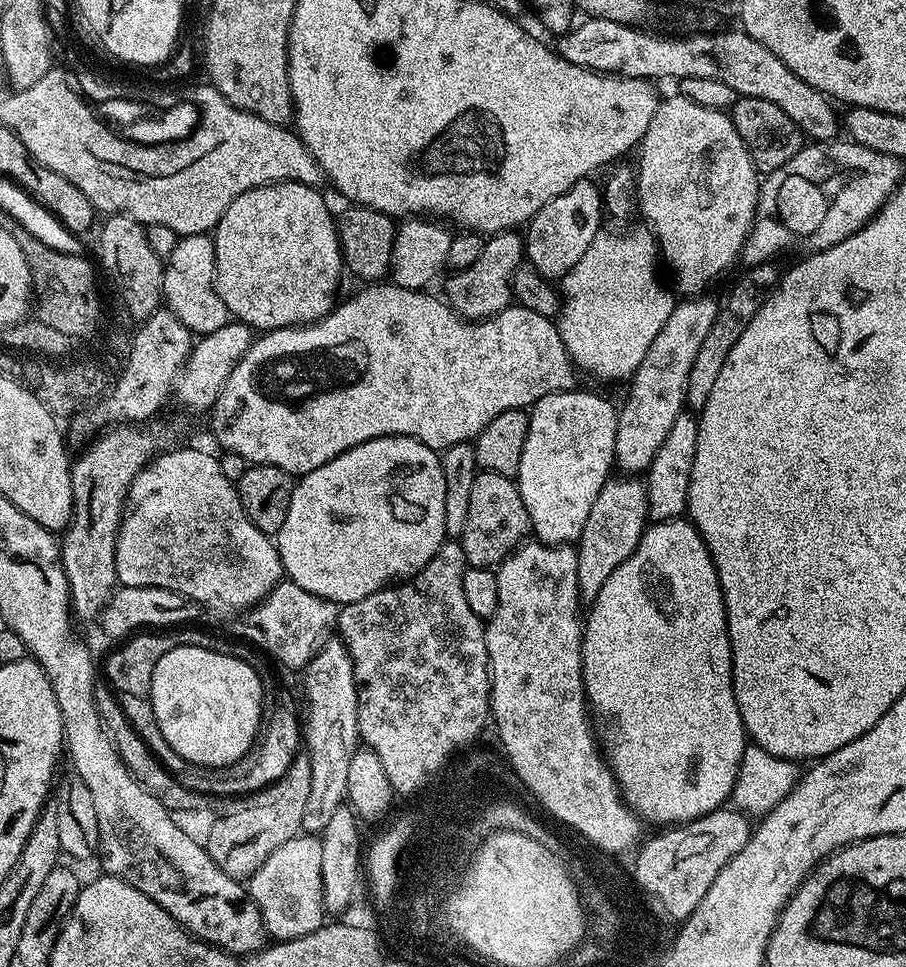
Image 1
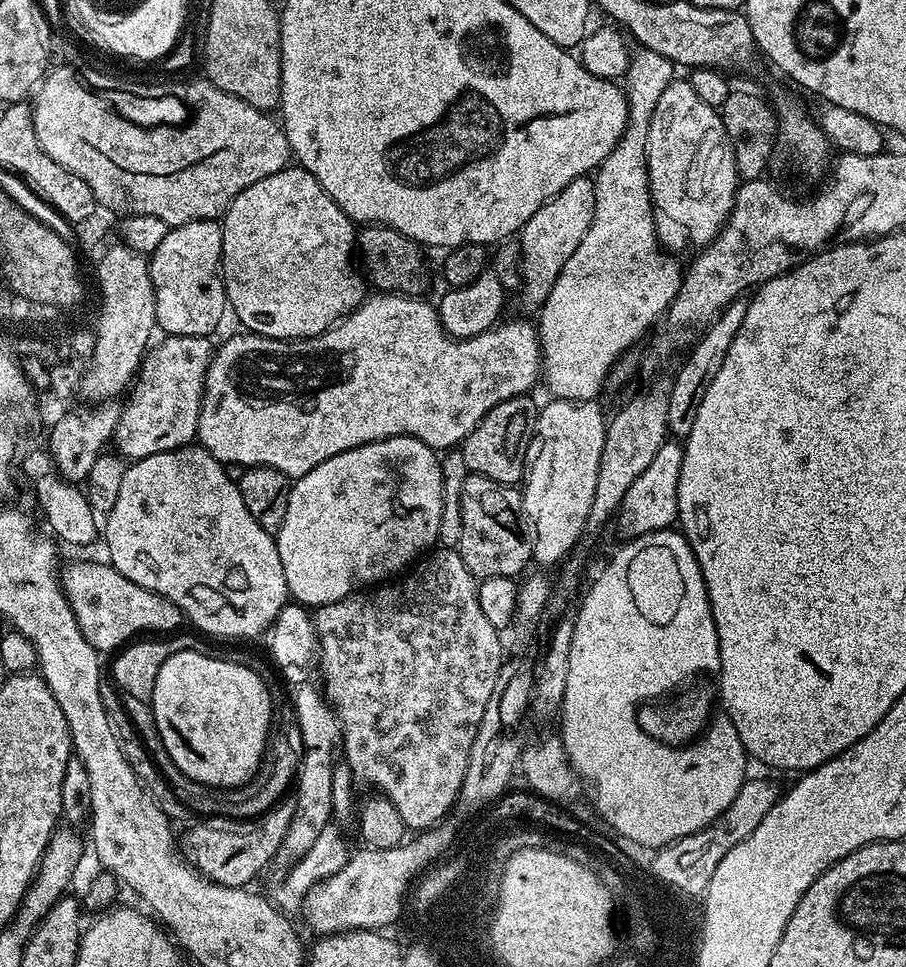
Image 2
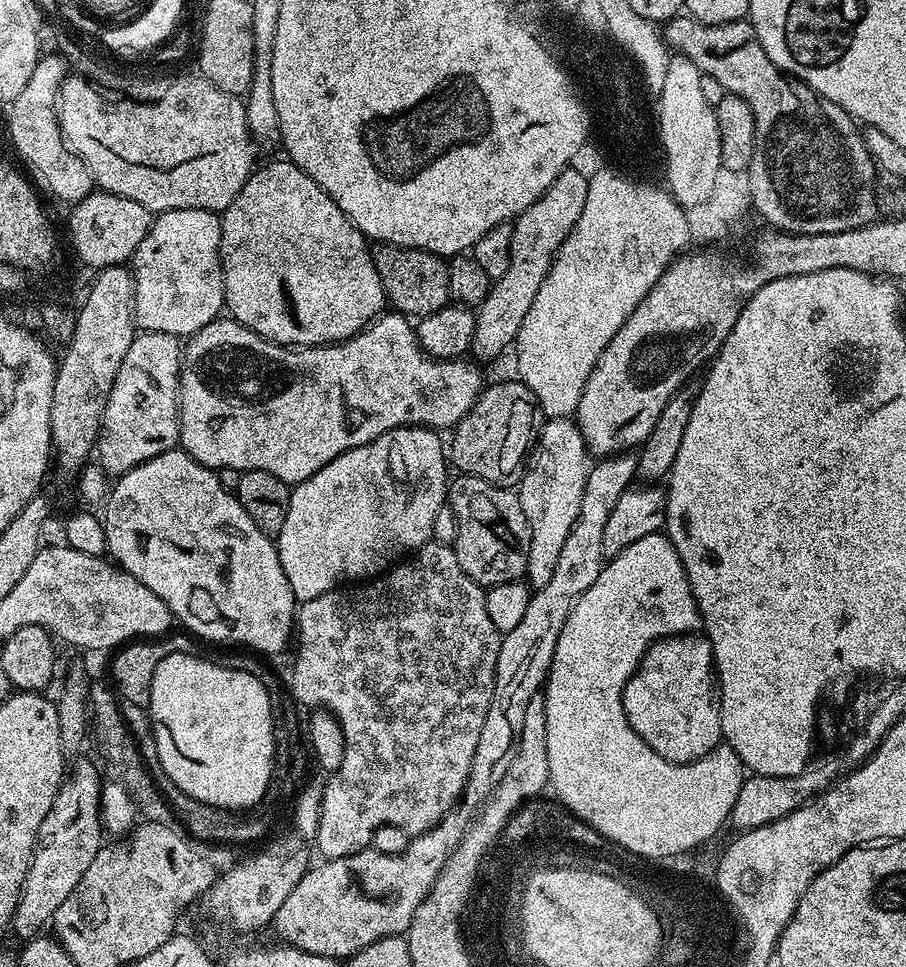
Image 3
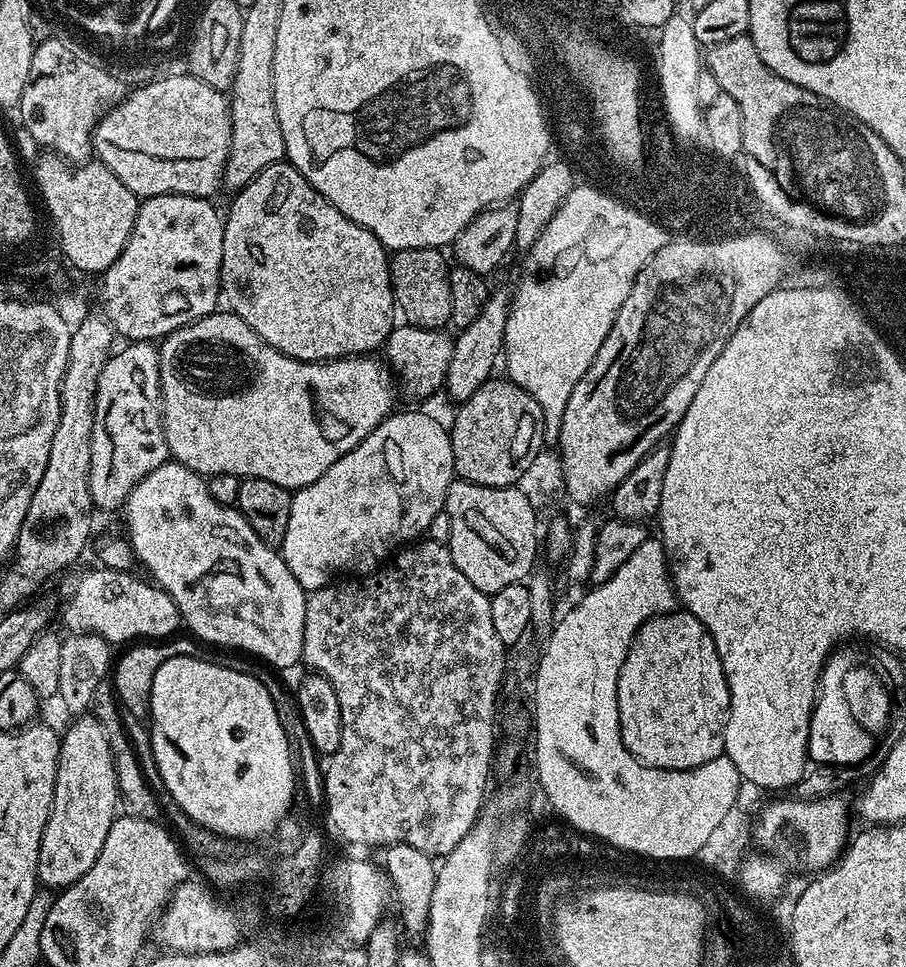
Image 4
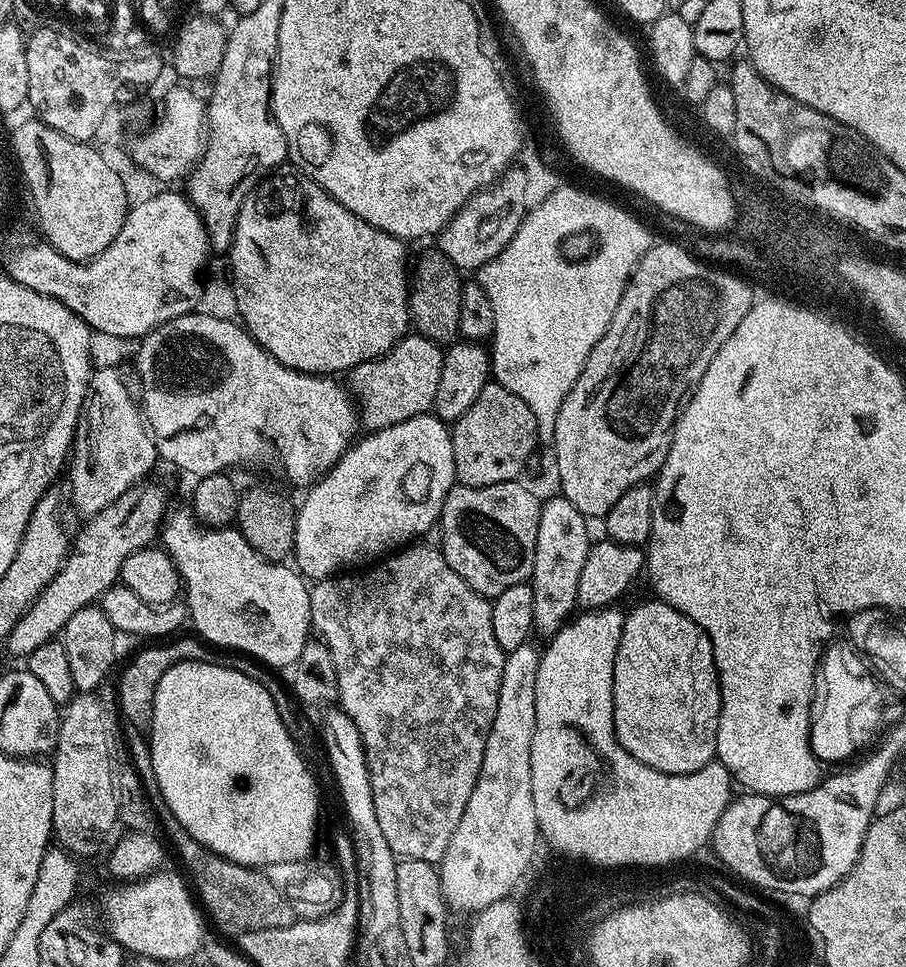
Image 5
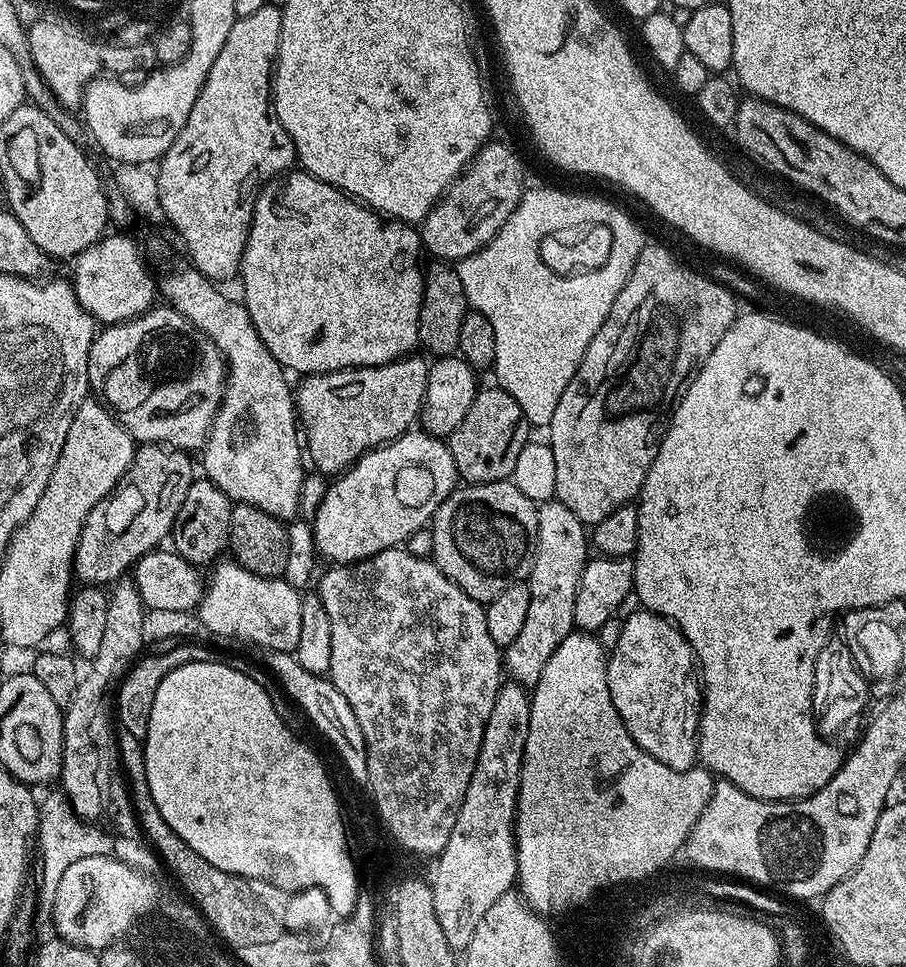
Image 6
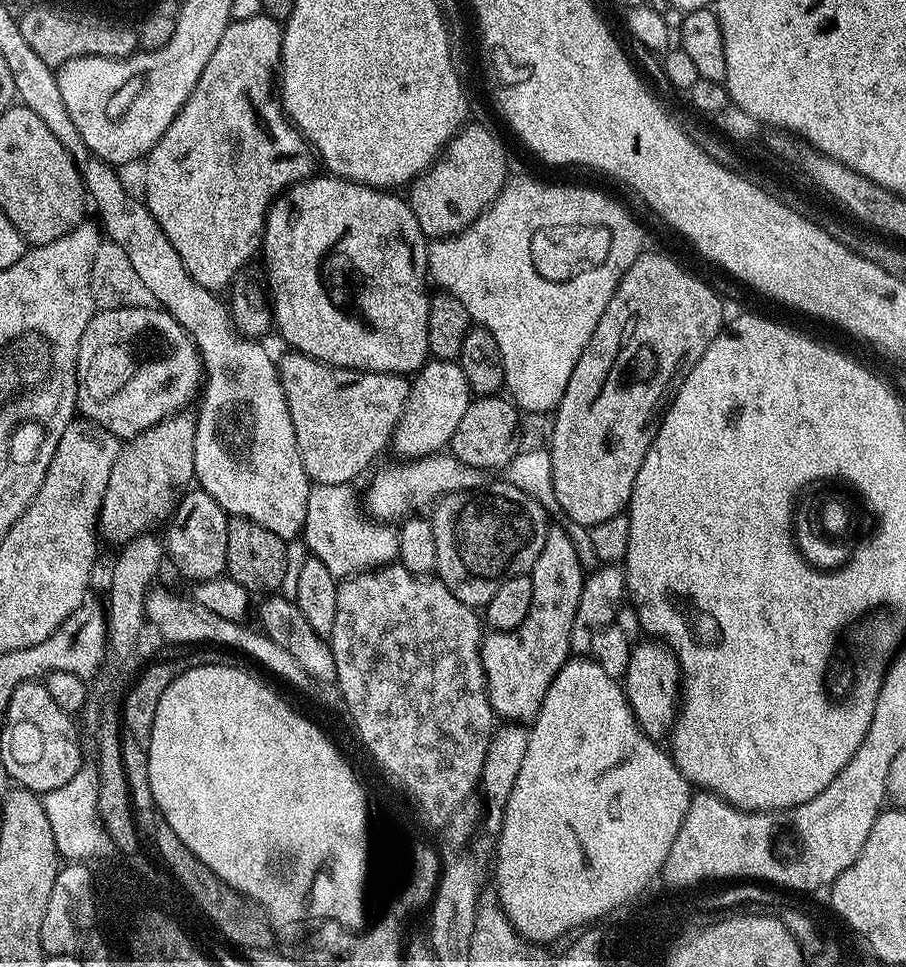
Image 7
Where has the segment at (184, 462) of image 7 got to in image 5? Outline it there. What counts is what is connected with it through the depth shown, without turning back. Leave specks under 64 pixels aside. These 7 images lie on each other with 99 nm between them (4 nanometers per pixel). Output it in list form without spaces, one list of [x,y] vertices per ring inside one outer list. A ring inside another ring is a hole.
[[[143,481],[135,484],[126,493],[119,496],[110,507],[104,507],[98,514],[89,517],[81,528],[80,532],[75,533],[70,553],[64,561],[58,575],[56,575],[44,587],[42,594],[33,602],[31,607],[20,616],[19,622],[11,631],[8,639],[7,651],[13,653],[20,658],[26,658],[30,653],[38,648],[43,642],[53,639],[59,635],[66,624],[70,620],[71,615],[76,614],[78,610],[89,607],[95,603],[100,597],[108,592],[109,589],[115,587],[119,581],[122,562],[130,556],[135,550],[149,547],[159,535],[160,525],[163,523],[168,510],[166,508],[166,492],[158,484]]]

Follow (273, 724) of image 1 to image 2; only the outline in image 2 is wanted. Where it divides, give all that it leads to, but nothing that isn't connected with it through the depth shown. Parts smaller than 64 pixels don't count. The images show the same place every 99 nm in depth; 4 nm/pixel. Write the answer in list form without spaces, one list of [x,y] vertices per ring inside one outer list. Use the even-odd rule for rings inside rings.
[[[295,722],[279,724],[277,723],[271,729],[260,767],[256,769],[252,778],[245,784],[241,784],[239,788],[211,788],[209,784],[198,782],[182,774],[182,770],[174,766],[170,754],[156,756],[153,761],[156,763],[156,769],[163,774],[164,780],[171,786],[172,793],[180,799],[180,803],[189,813],[197,812],[195,815],[200,818],[225,816],[231,820],[249,820],[271,810],[287,793],[284,791],[287,788],[289,791],[293,787],[296,771],[300,769],[300,759],[304,753],[300,725]]]

